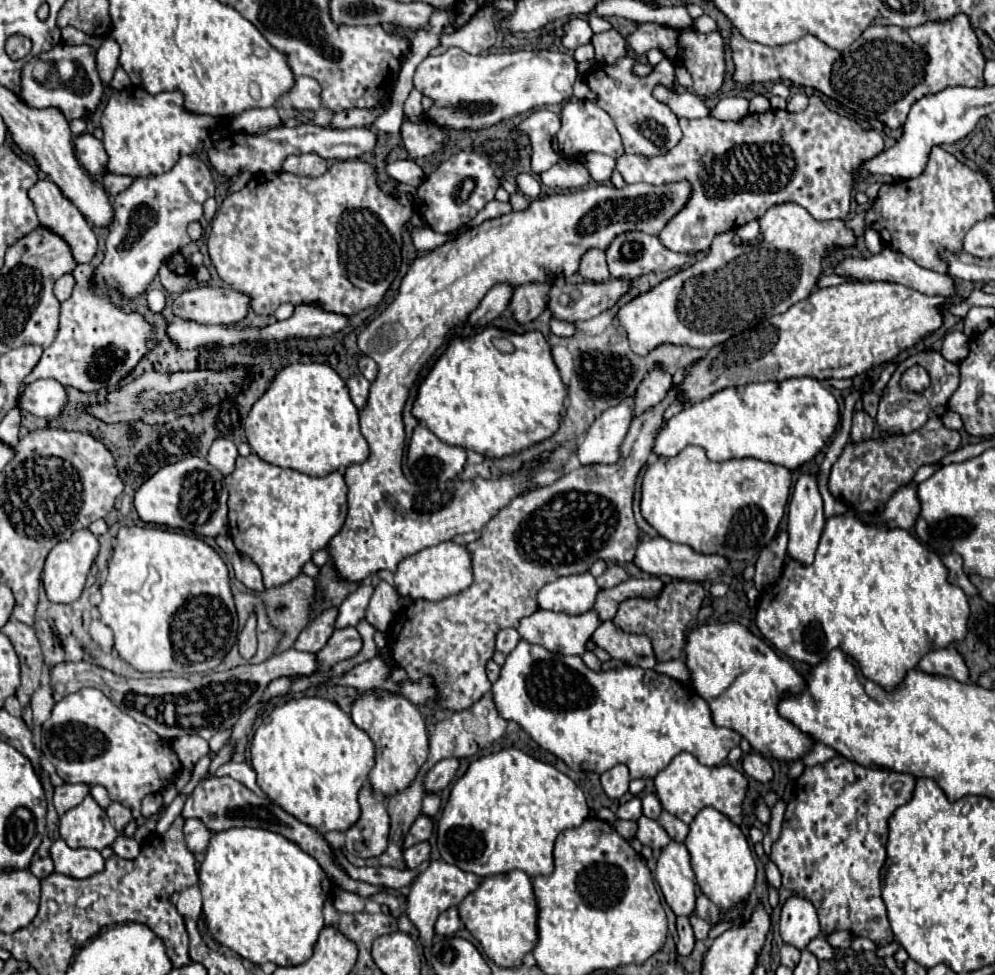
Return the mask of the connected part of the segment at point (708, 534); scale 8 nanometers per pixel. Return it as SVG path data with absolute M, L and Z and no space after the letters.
M687 446L673 458L659 458L643 478L641 514L667 540L687 544L697 552L723 554L729 560L753 560L775 538L791 490L791 472L755 458L711 462L699 446Z

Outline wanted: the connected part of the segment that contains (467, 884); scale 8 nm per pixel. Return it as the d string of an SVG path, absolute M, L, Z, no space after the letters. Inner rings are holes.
M433 860L419 872L419 876L413 880L409 894L407 894L407 916L421 932L421 938L425 940L425 944L429 944L429 940L435 934L437 916L451 906L459 906L461 900L479 886L479 882L481 882L479 876L471 872L463 872L461 868L451 866L443 860Z

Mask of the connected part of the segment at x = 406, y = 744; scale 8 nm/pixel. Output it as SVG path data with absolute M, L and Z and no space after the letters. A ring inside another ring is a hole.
M373 690L361 694L353 702L351 718L357 728L367 732L367 736L375 744L375 766L369 772L369 784L375 794L393 796L409 788L415 780L421 764L427 760L427 728L425 720L415 704L405 700L403 696L389 694L385 690Z

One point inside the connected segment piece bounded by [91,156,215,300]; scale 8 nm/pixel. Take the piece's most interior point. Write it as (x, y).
(151, 216)

